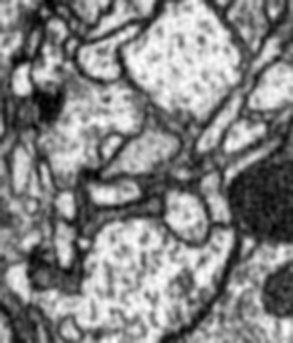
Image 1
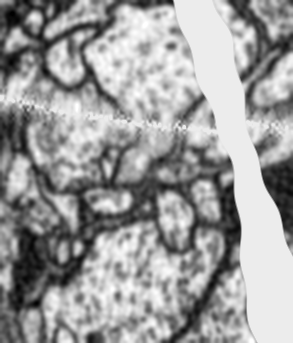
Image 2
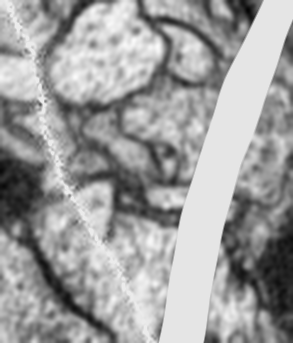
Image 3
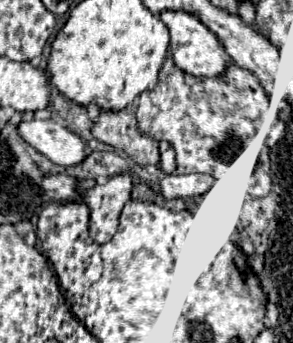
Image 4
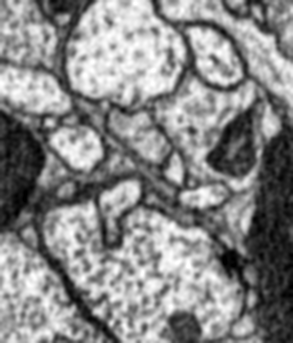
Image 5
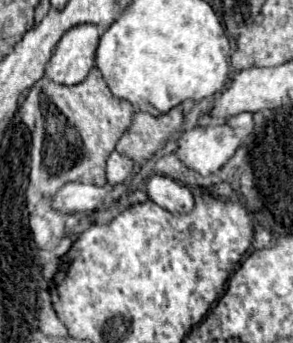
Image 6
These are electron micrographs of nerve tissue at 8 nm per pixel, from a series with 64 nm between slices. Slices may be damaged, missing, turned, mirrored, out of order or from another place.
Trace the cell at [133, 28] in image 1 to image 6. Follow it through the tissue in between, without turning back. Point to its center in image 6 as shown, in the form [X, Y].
[70, 62]

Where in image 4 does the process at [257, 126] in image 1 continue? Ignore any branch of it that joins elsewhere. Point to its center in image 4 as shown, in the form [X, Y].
[60, 146]

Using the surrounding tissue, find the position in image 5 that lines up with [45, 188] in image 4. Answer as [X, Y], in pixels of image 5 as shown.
[57, 192]

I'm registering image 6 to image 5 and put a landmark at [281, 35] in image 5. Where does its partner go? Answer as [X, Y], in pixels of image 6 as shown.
[19, 36]

